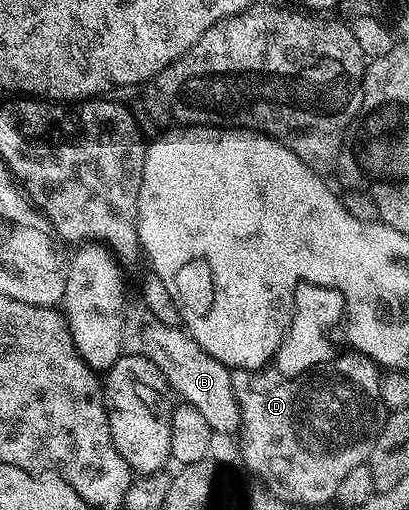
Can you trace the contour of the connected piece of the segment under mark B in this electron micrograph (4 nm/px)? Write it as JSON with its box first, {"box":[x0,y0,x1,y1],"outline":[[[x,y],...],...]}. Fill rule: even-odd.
{"box":[141,320,242,435],"outline":[[[153,320],[147,323],[142,330],[141,353],[150,358],[156,368],[160,368],[171,391],[181,401],[197,408],[203,414],[204,420],[208,420],[211,430],[219,435],[230,434],[233,430],[235,433],[241,427],[242,421],[238,401],[232,392],[231,367],[208,356],[208,352],[204,352],[204,348],[200,348],[200,344],[196,344],[194,337],[186,333],[181,325],[169,326]]]}

